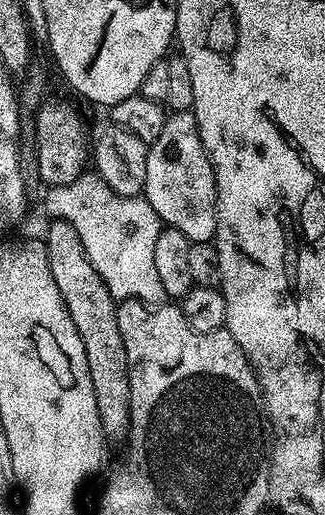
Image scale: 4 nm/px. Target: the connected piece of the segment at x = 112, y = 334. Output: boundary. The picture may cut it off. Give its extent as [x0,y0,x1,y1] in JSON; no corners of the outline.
[43,219,129,439]

